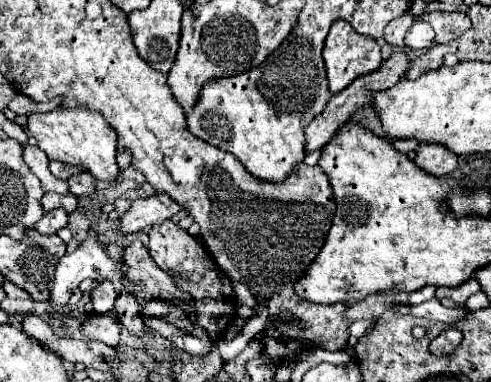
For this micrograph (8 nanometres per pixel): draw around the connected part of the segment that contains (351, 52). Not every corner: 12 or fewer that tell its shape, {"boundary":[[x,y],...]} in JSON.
{"boundary":[[336,21],[326,37],[330,91],[382,65],[380,45]]}

